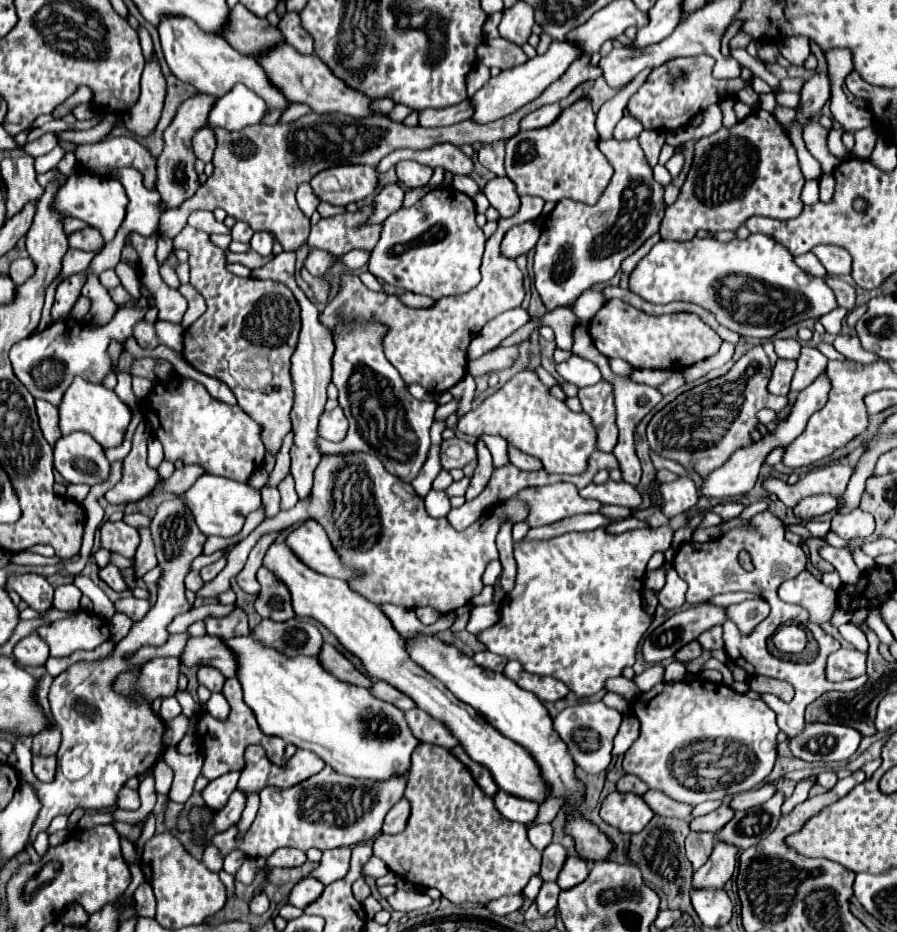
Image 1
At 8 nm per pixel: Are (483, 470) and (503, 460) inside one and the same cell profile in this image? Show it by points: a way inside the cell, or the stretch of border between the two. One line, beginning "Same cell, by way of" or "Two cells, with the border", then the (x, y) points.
Two cells, with the border (481, 439), (487, 444), (487, 447), (490, 449), (493, 458), (493, 471)

